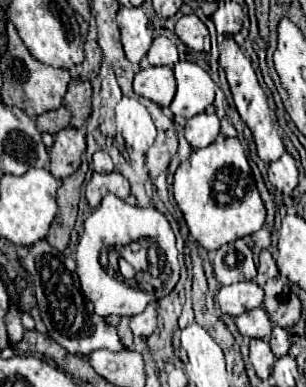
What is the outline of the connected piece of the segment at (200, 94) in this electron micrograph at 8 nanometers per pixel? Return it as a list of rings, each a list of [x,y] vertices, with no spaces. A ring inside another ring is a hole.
[[[179,61],[175,65],[177,93],[171,101],[173,115],[185,119],[203,113],[215,99],[215,83],[207,71],[189,61]]]

